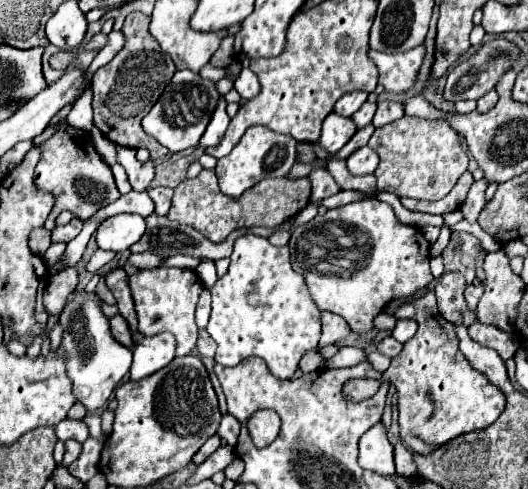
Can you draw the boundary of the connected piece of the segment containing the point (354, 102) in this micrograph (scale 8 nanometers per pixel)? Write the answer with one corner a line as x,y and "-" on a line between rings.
354,91
354,93
348,93
348,95
344,95
344,97
340,97
340,99
336,101
334,111
336,111
338,115
352,117
352,115
362,107
362,103
366,101
366,97
368,97
366,91

